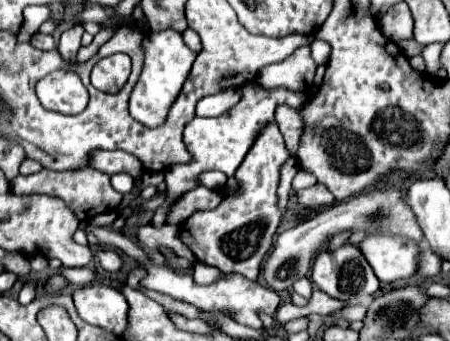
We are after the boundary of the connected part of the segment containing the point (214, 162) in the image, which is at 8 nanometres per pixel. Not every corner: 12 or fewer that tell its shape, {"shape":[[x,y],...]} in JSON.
{"shape":[[243,87],[219,117],[195,117],[183,131],[189,163],[167,169],[169,205],[219,169],[231,177],[277,105],[303,105],[303,91]]}

